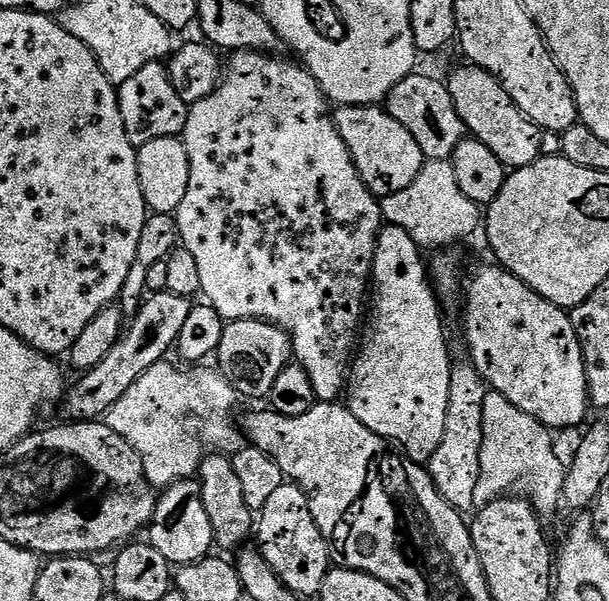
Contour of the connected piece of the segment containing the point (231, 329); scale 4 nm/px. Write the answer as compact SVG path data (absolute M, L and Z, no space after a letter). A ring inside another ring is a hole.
M240 319L228 321L222 326L220 343L216 354L217 372L221 373L225 381L238 392L239 398L262 397L269 398L280 371L291 364L294 348L289 335L278 325L270 321L256 319Z

